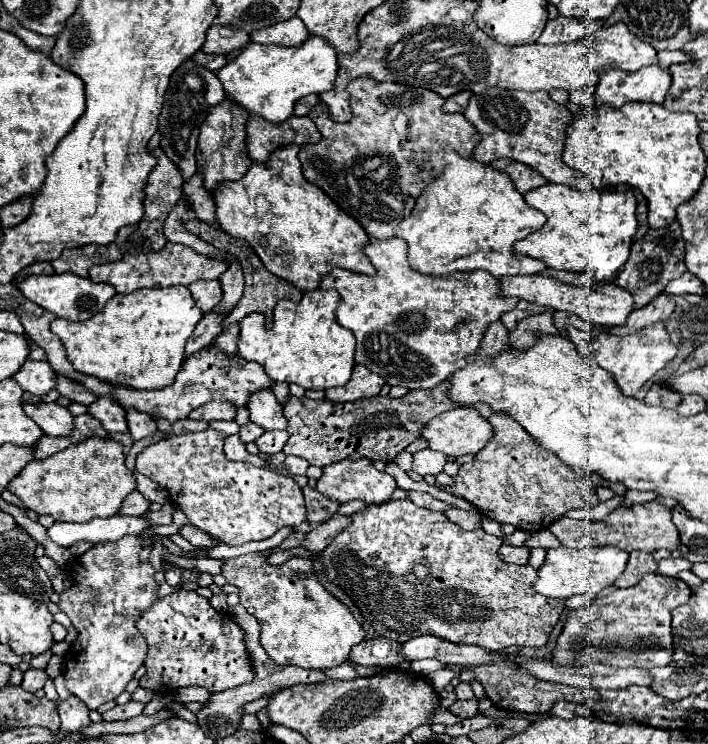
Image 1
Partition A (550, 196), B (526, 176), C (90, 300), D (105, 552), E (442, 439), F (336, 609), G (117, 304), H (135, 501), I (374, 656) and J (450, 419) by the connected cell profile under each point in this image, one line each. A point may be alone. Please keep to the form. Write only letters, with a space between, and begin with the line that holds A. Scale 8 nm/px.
A
B
C
D
E J
F
G
H
I

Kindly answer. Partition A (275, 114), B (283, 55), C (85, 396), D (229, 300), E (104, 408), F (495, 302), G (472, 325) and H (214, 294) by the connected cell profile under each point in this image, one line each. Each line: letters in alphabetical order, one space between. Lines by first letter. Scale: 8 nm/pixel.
A B
C
D
E
F G
H

